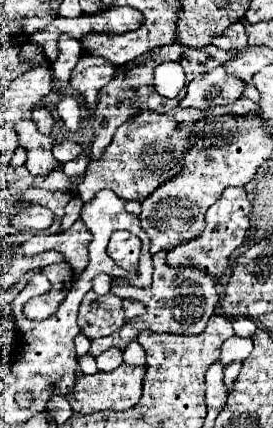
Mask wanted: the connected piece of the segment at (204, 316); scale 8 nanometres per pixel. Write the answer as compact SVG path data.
M159 251L157 255L153 255L155 273L153 273L153 285L149 293L125 293L125 279L113 279L111 293L123 299L129 297L129 299L143 301L147 305L147 315L145 319L137 319L137 323L125 323L121 331L115 331L109 337L93 339L91 351L89 351L93 357L101 355L103 351L111 347L125 351L127 345L135 341L137 335L145 329L153 333L175 333L175 335L197 335L205 331L205 325L215 313L215 307L219 303L219 295L217 295L217 287L213 279L209 279L209 275L205 275L203 271L197 271L195 267L165 267L165 255L167 251Z

